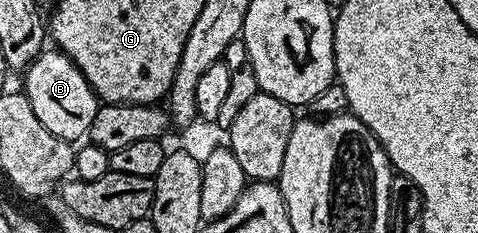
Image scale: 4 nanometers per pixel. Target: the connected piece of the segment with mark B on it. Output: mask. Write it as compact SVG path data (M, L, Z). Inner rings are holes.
M44 48L37 58L23 71L24 87L22 93L28 98L38 120L56 137L75 143L75 138L83 139L90 124L94 124L94 112L98 105L92 85L82 76L80 69L59 49Z

